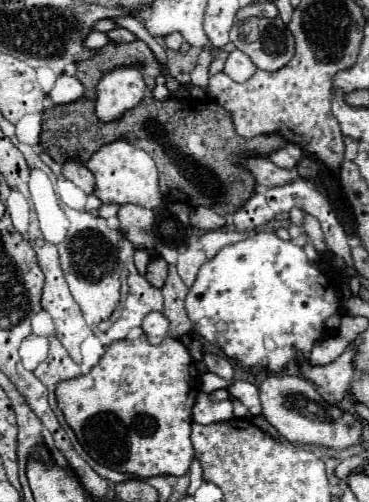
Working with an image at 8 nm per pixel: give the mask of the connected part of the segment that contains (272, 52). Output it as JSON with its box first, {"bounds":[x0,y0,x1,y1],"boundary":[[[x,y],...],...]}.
{"bounds":[230,17,294,71],"boundary":[[[248,17],[230,29],[230,41],[264,71],[278,71],[294,57],[294,35],[278,19]]]}

